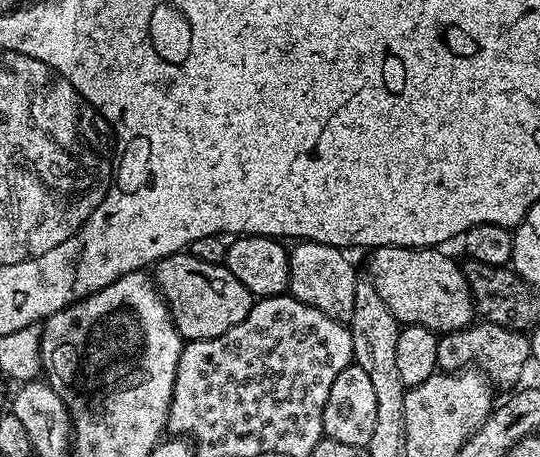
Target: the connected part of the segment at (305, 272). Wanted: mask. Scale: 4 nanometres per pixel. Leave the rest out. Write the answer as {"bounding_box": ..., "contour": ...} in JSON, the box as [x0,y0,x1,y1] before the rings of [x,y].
{"bounding_box":[288,240,359,318],"contour":[[[314,240],[294,243],[289,254],[288,295],[299,302],[318,308],[334,318],[348,318],[353,313],[353,303],[359,295],[357,272],[346,253],[330,244],[316,244]]]}

